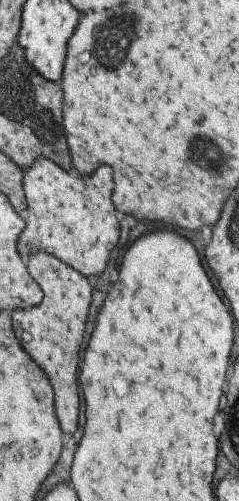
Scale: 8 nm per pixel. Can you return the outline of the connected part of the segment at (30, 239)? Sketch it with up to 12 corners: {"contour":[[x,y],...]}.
{"contour":[[111,168],[22,173],[21,260],[41,250],[85,278],[119,238]]}

